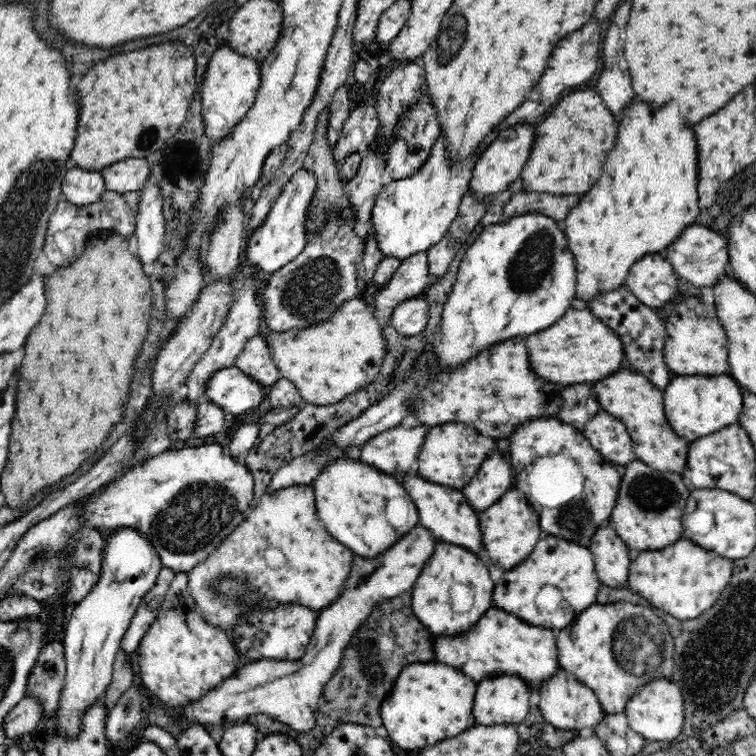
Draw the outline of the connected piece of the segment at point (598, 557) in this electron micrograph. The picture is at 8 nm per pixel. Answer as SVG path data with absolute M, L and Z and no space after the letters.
M610 523L601 525L594 532L589 549L592 551L595 571L601 584L608 584L612 588L627 586L630 570L629 548Z

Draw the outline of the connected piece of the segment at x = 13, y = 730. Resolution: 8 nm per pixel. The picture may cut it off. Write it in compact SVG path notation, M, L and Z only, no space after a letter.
M24 697L15 704L3 722L5 737L13 741L22 734L30 734L42 720L42 701Z

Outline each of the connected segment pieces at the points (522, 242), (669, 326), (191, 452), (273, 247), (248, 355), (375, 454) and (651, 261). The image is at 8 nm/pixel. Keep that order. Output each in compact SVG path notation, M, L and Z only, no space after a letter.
M526 213L504 223L486 226L464 253L450 295L442 310L440 332L434 334L429 348L434 354L434 365L441 370L452 370L466 365L480 350L508 338L526 337L553 326L566 315L576 297L577 280L573 254L568 248L561 224L554 224L542 213Z
M684 298L663 321L665 324L663 358L673 376L712 376L726 373L729 366L726 330L717 316L714 302L704 302L701 298Z
M206 444L198 447L184 447L183 449L168 450L156 455L155 457L148 458L144 460L141 464L136 464L132 466L129 470L126 470L124 474L120 477L114 479L110 484L104 487L104 490L96 496L88 495L88 500L85 500L82 505L84 505L84 519L88 521L88 524L100 532L104 530L116 530L120 528L130 528L132 530L137 530L144 538L149 540L149 543L156 549L158 553L159 560L166 566L166 568L171 568L176 573L186 572L188 573L194 566L198 566L200 562L204 562L217 546L222 544L222 540L226 540L226 536L232 533L234 529L247 517L250 512L253 496L254 496L254 479L252 473L246 468L243 460L238 460L233 457L230 453L224 453L222 446L220 444Z
M300 169L290 178L290 182L282 188L280 196L273 204L272 210L266 215L262 224L254 229L249 241L246 242L246 260L250 266L272 274L280 270L287 262L294 260L306 246L309 234L305 229L308 207L312 200L317 182L313 172Z
M260 335L244 345L235 366L263 387L272 386L282 376L270 355L268 343Z
M414 422L394 427L366 441L358 459L392 477L416 476L418 453L427 436L424 424Z
M663 253L644 254L630 266L625 286L642 305L662 309L679 294L678 279Z

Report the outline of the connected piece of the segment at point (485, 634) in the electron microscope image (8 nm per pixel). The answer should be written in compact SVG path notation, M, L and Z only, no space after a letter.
M490 606L484 616L470 628L466 630L464 634L456 634L456 636L438 636L434 640L432 636L432 642L434 646L432 649L436 650L436 658L438 662L444 662L444 664L450 664L458 670L462 670L466 676L474 678L474 680L493 679L498 676L504 676L504 674L515 674L519 676L528 686L531 686L534 690L538 690L550 676L554 676L558 670L561 669L558 660L557 644L554 639L554 634L550 629L530 626L523 620L520 620L517 616L504 612L497 606Z

